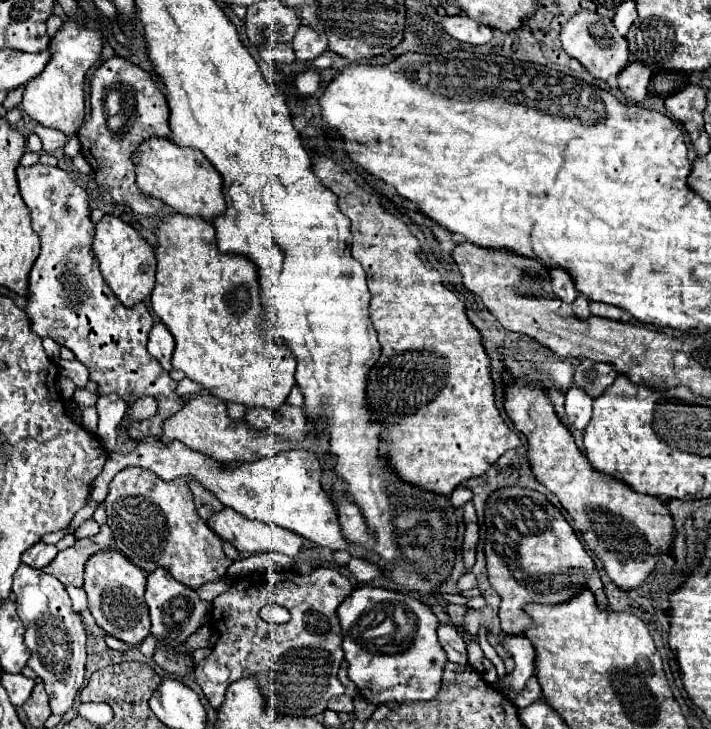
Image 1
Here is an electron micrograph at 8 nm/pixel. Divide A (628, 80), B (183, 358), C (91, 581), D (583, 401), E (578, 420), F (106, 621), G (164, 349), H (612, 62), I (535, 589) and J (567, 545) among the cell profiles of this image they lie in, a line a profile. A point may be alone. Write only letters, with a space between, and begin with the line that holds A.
A
B
C F
D E
G
H
I J

